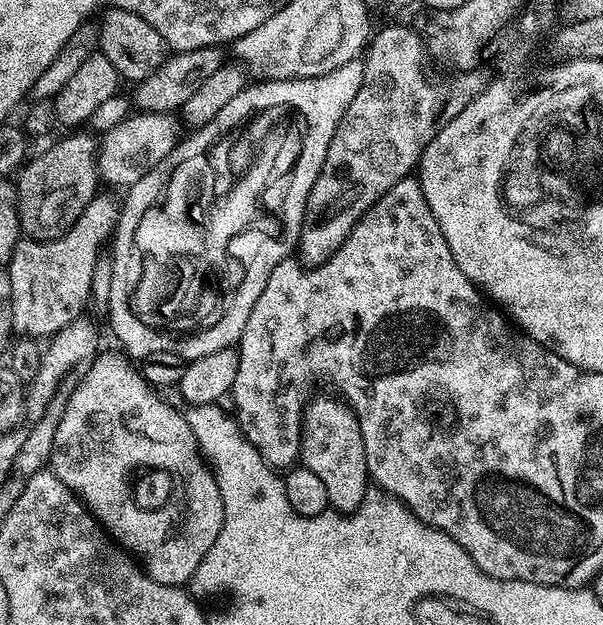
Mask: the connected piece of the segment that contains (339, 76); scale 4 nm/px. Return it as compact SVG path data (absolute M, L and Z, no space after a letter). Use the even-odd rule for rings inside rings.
M355 60L321 77L294 77L291 81L281 81L276 84L248 83L245 84L242 91L238 91L238 95L234 95L234 99L230 99L230 103L226 103L226 107L222 107L222 111L218 111L218 115L214 115L214 119L210 119L210 123L206 123L206 127L189 132L187 134L189 137L185 141L184 138L177 140L170 155L166 155L166 159L162 159L162 163L158 163L158 167L146 171L146 175L142 175L142 179L138 179L138 183L127 186L125 193L128 194L125 195L124 201L122 200L120 205L120 219L116 222L114 236L110 241L110 252L114 263L114 279L112 280L110 299L122 299L122 286L126 275L124 265L128 265L128 244L132 241L132 229L136 229L140 213L144 213L144 205L153 202L153 198L157 197L157 192L164 185L173 166L201 153L201 149L213 141L214 136L222 132L222 127L227 127L234 119L245 117L253 107L261 106L262 103L272 103L273 97L278 98L279 101L292 99L302 105L302 108L307 112L308 122L311 122L311 134L308 136L304 155L300 158L293 180L294 198L307 198L308 192L314 187L312 173L316 173L316 165L326 163L326 151L330 147L330 139L334 139L334 131L338 127L346 107L350 107L354 95L358 95L358 87L363 78L364 66L359 60Z

